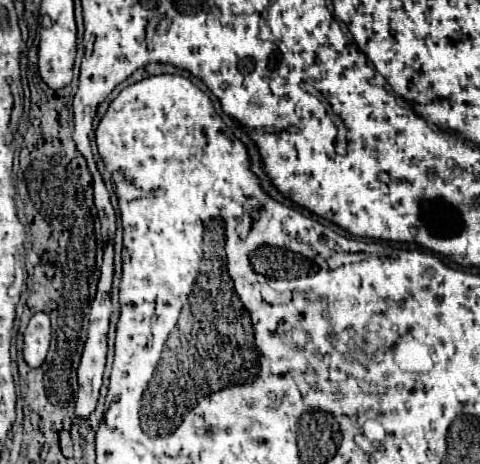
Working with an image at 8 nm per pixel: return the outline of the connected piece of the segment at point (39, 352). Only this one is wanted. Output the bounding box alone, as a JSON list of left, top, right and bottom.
[23,312,51,368]

